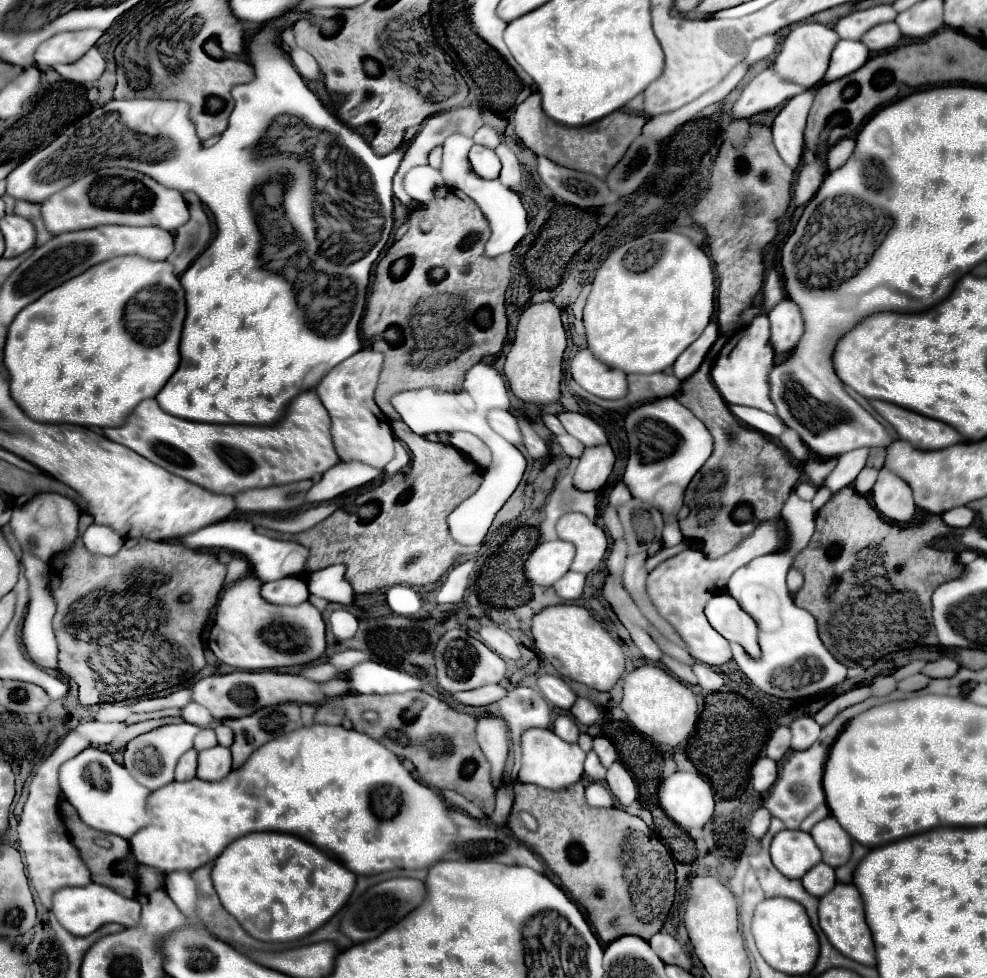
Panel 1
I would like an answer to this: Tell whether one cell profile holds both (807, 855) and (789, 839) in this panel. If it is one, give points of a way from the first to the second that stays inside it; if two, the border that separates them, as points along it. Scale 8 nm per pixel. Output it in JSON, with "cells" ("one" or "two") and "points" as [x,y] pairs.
{"cells":"one","points":[[798,846]]}

